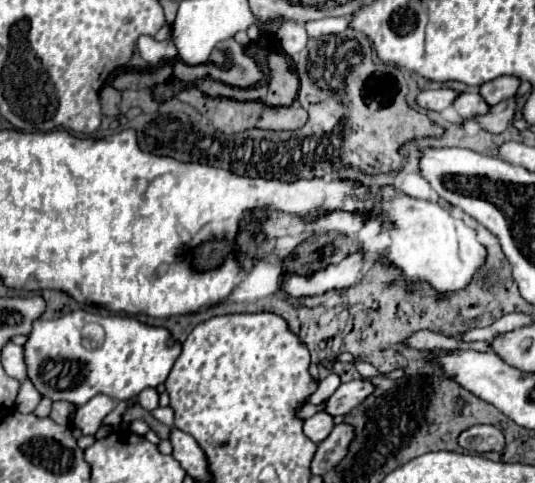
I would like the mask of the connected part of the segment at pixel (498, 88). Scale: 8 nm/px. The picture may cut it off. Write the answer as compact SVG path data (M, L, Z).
M503 76L503 78L495 78L491 82L485 82L481 88L479 88L479 94L481 98L489 104L489 106L495 106L499 104L501 100L507 100L511 96L515 96L517 88L519 88L519 78L515 76Z

